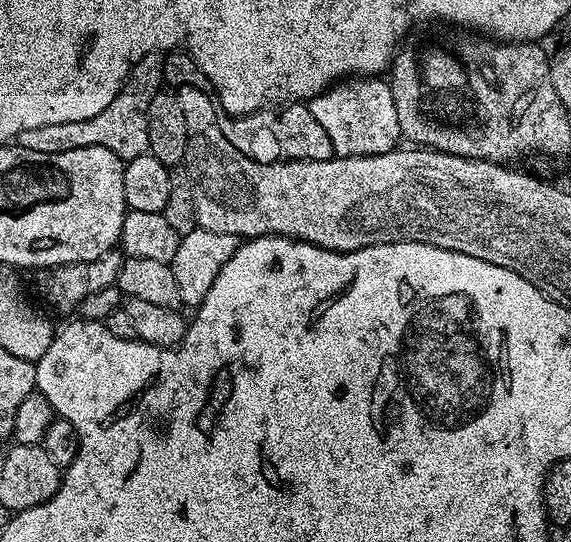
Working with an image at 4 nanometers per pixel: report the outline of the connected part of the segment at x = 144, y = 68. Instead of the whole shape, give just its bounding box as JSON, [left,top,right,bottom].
[17,52,164,162]

